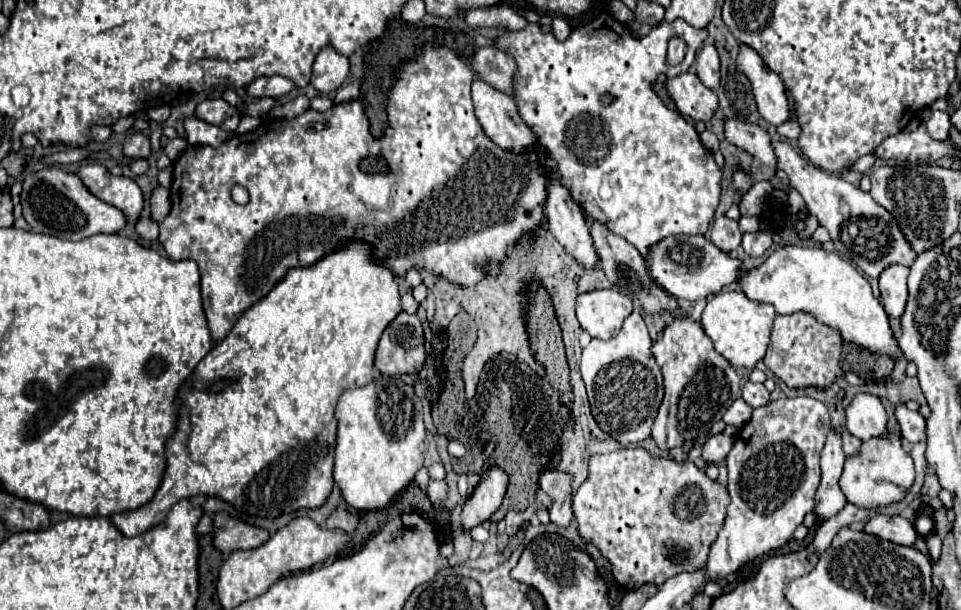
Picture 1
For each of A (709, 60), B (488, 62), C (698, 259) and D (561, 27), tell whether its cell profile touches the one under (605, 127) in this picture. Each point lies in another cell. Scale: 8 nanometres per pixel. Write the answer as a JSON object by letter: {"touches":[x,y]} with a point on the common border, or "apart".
{"A":{"touches":[696,52]},"B":{"touches":[515,63]},"C":{"touches":[672,235]},"D":{"touches":[557,39]}}

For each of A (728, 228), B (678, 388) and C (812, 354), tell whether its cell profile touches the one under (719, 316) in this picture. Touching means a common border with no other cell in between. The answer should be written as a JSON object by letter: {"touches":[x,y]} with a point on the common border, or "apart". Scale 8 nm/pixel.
{"A":"apart","B":{"touches":[715,348]},"C":{"touches":[770,337]}}

